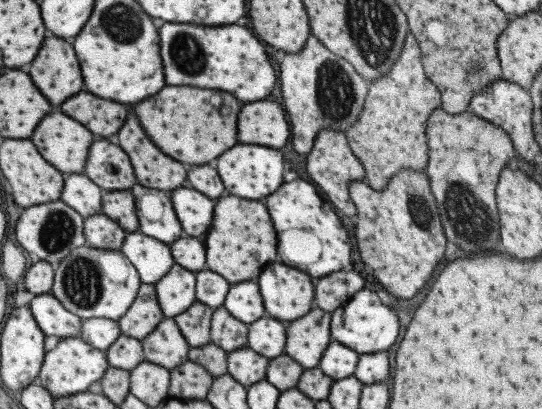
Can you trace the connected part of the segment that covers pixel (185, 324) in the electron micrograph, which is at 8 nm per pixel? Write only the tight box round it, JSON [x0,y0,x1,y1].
[173,302,214,347]

